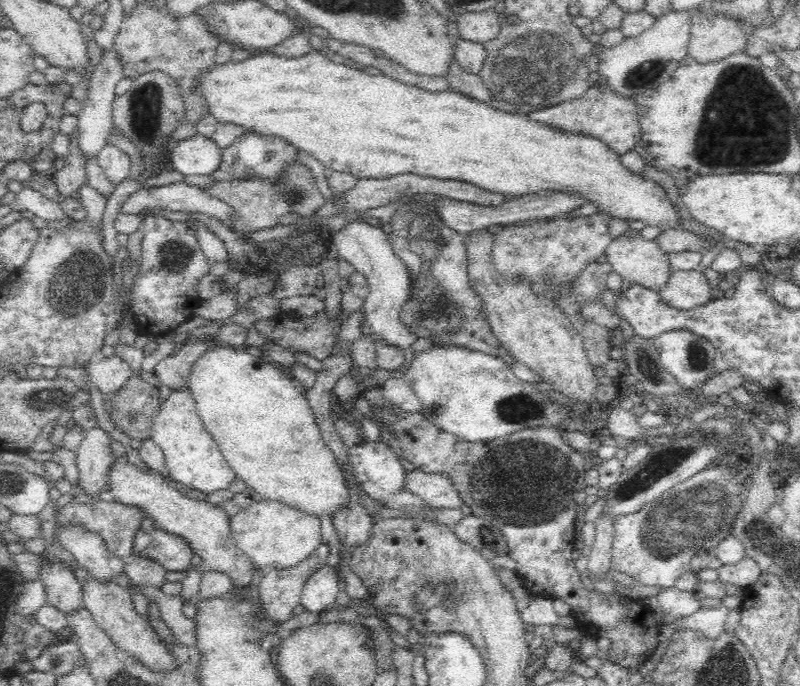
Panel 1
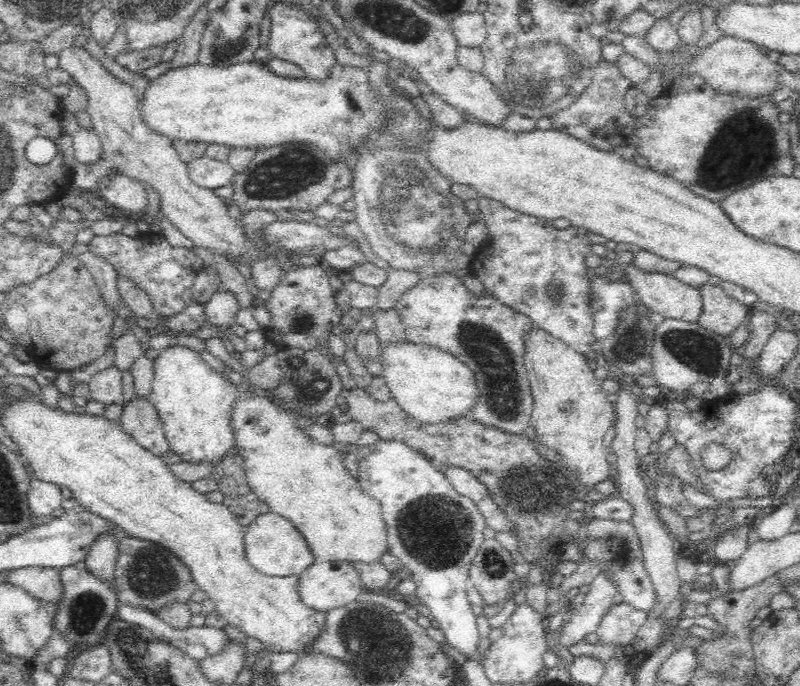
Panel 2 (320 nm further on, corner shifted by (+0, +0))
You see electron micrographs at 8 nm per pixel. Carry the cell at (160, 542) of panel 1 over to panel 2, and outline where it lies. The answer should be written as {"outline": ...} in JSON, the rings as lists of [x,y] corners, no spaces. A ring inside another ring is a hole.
{"outline":[[[122,536],[115,564],[115,588],[120,602],[160,612],[170,602],[188,602],[198,589],[189,568],[170,550],[156,543]]]}

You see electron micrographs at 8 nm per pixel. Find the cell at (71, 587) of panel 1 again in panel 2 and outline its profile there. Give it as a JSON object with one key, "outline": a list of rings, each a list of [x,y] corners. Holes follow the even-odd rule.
{"outline":[[[27,566],[10,570],[2,580],[25,590],[33,598],[58,605],[64,597],[60,570],[48,566]]]}

